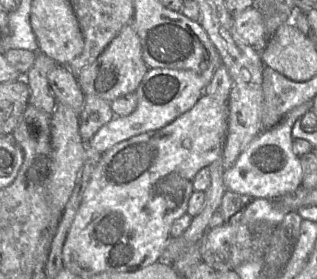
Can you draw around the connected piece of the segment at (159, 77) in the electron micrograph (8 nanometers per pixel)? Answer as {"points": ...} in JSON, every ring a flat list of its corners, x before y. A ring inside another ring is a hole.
{"points":[[149,68,135,93,138,97,136,109,127,116,114,116,103,125,87,142,90,147,104,153,119,142,163,128,196,104,204,94,204,82,200,73,192,70]]}

